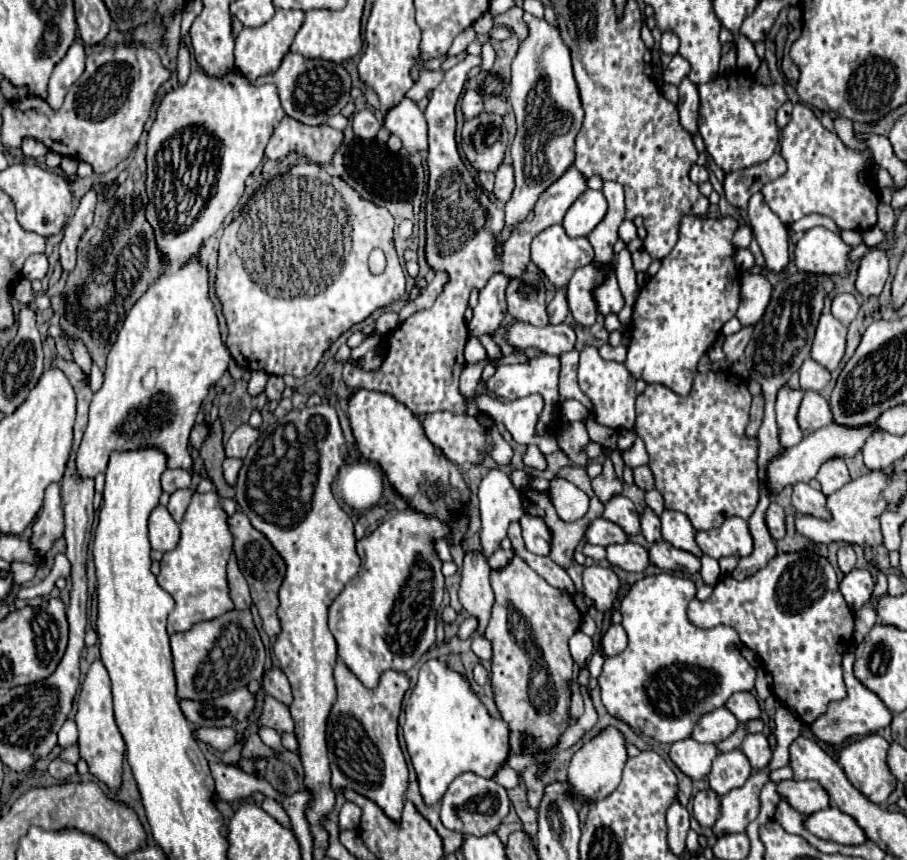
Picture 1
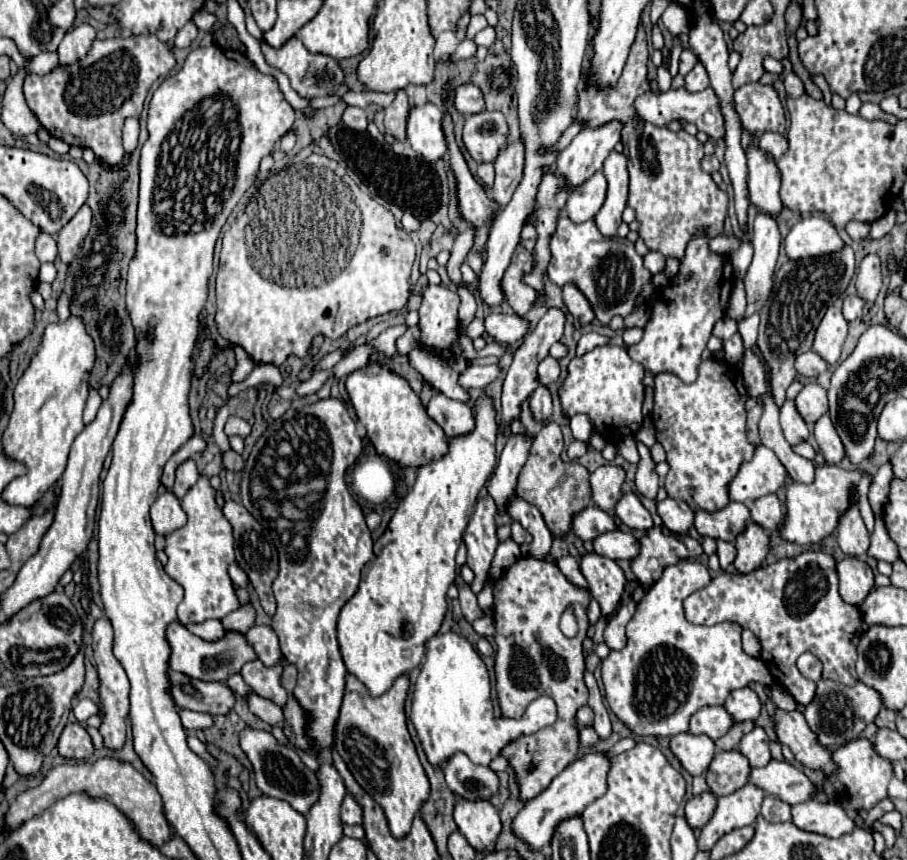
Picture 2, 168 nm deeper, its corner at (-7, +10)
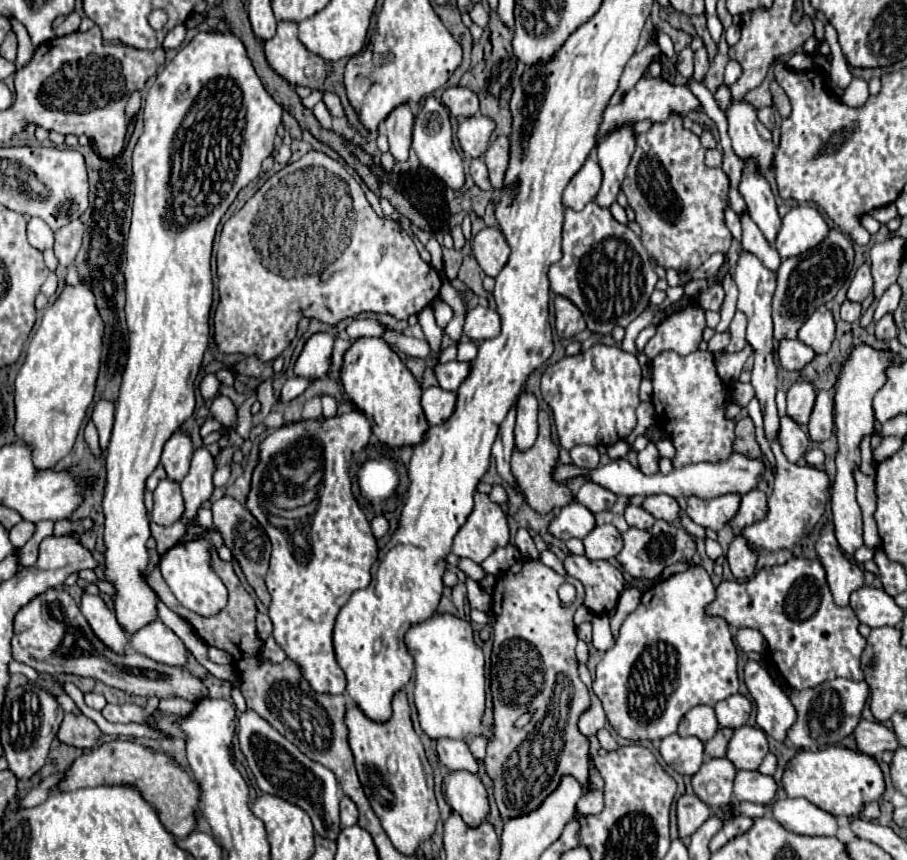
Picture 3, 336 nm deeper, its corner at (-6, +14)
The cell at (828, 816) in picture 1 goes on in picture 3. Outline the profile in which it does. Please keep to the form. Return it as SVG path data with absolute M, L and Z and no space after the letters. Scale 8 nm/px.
M781 798L771 806L771 816L789 832L805 836L835 836L837 818L811 806L805 798Z

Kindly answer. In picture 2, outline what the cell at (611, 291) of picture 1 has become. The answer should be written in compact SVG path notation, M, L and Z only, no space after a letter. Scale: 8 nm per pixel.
M560 212L556 232L550 236L550 264L548 264L548 278L550 282L564 286L568 282L576 282L584 296L588 298L590 306L594 308L596 318L602 324L608 324L612 316L626 318L634 310L634 298L642 294L648 300L652 294L652 274L644 268L642 256L634 250L634 242L628 238L606 238L596 228L594 220L574 224L566 212Z

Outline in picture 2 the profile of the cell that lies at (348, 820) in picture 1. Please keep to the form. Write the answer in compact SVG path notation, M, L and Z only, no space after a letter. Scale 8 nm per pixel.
M346 794L344 802L342 802L340 818L342 818L342 822L348 824L348 826L354 826L354 824L360 824L360 822L362 822L362 808L360 808L360 804L354 800L352 794Z

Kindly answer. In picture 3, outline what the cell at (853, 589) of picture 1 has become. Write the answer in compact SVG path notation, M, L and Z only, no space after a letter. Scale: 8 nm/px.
M823 524L819 540L815 542L815 552L827 574L827 584L831 588L837 606L847 606L851 592L863 586L863 572L841 552L837 542L831 542L831 526Z

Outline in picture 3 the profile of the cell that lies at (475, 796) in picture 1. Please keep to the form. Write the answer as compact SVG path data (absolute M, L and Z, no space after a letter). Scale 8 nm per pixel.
M439 738L437 740L437 754L439 760L449 768L449 770L467 770L467 772L477 772L477 762L463 740L453 740L453 738Z

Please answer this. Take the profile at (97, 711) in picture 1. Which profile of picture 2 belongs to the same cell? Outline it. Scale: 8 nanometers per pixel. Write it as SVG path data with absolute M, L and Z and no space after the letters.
M104 616L102 620L96 620L94 628L92 628L92 648L94 648L94 660L96 660L96 668L98 668L98 680L100 680L100 700L102 700L102 724L100 724L100 734L104 738L104 746L110 750L122 750L124 742L126 742L126 720L128 720L128 678L124 668L120 666L120 662L114 658L112 654L112 626L108 622L108 618Z

